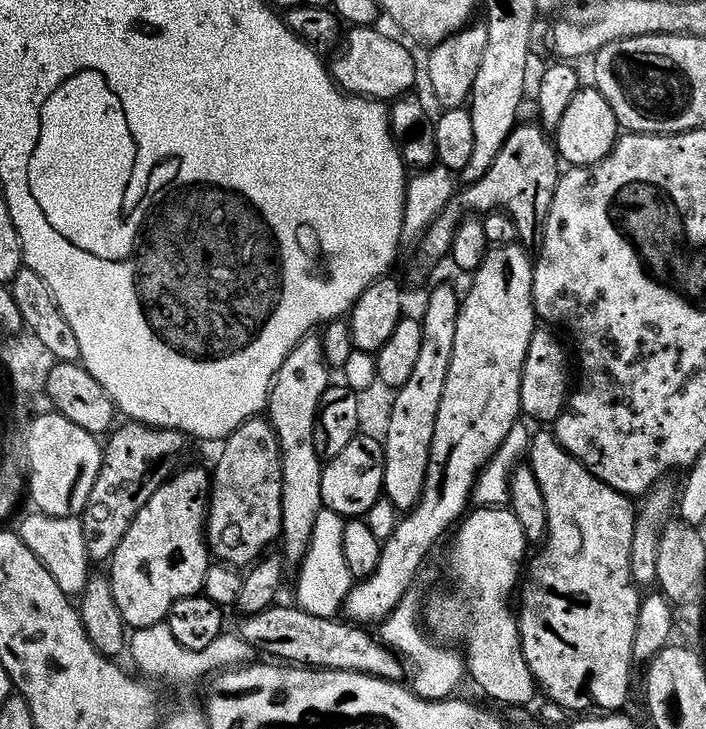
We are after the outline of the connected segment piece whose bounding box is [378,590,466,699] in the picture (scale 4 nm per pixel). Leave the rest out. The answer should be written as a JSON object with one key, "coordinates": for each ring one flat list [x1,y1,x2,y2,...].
{"coordinates":[[409,590,400,599,398,606,394,606,392,613,379,621,378,639,381,644,391,648,393,652,400,653,411,667,412,664,416,667,416,673,413,674,412,681,410,681,410,687,416,696,428,695,435,699,449,699,451,694,455,693,452,691,459,686,460,679,465,679,466,664,459,651,458,653,451,652,448,649,451,647,437,642,422,627,422,604,419,604,419,600,420,596,416,590]]}

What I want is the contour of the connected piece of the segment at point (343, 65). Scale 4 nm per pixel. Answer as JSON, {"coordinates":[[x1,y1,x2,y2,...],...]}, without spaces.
{"coordinates":[[352,26,343,33,338,51,331,57,330,71,339,88,349,94,367,96,381,102,392,102,412,88,416,64,408,53,407,43,399,44,392,36,379,32,376,26]]}

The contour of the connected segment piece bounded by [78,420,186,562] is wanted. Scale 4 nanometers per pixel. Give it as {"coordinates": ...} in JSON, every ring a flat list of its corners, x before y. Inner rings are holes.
{"coordinates":[[136,420,117,423,107,433,100,454,98,478,90,486,90,498,78,519,85,539,89,561,111,561,118,542,130,530,130,522,146,506,150,494,158,490,181,463,180,451,184,448,185,433,176,428,155,428,152,424,140,424],[120,424,120,425,119,425],[177,463,177,464,176,464]]}

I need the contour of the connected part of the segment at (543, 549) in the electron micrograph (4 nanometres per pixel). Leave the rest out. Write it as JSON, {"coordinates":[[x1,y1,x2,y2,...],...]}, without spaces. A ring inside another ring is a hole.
{"coordinates":[[551,431,548,432,535,432,531,433,528,446,526,449,526,462,534,470,534,478,538,478,538,486,542,486,542,498,546,498,546,526,548,527,548,533,545,534,542,543,539,545,536,557,531,560,527,565,526,571,522,576,522,587,519,589,520,592,520,608,518,604,518,623,520,626,520,649,522,654,526,658,526,666,530,666,530,674,536,680,539,691,545,692,554,703,560,708,588,708,584,710,592,710,597,704,597,709,600,710,620,710,624,703,628,700,628,679,632,676,632,667,634,667,634,661,632,659,632,643,634,642,634,626,638,622,638,606,640,605,640,598,642,595,641,589,632,581,632,575,630,574,630,538,634,534,634,518,636,517,636,508,634,507,633,501,629,497,625,496,624,493,614,490,610,486,606,486,606,482,602,482,598,478,594,478,594,474,590,474,590,470,586,470,586,466,582,466,582,462,578,462,572,457,572,455,565,450,564,447,556,440,555,435]]}

